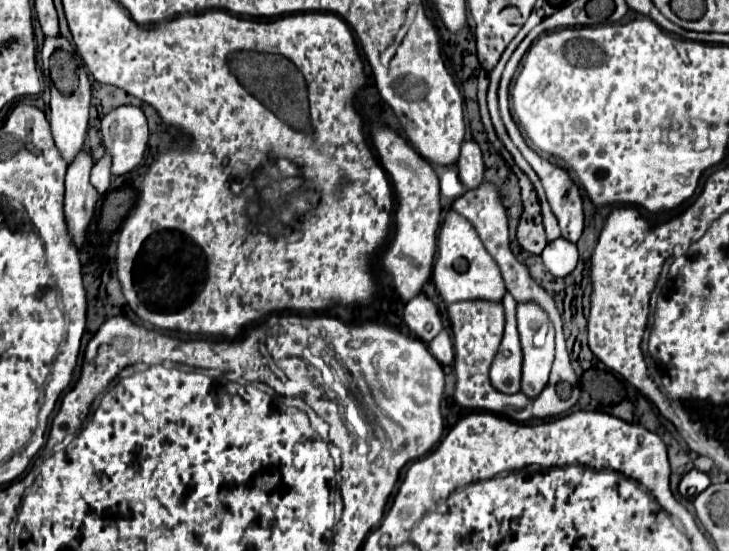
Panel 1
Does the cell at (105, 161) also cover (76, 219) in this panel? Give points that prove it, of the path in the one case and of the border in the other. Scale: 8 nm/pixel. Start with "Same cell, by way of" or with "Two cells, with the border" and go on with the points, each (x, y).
Two cells, with the border (96, 162), (93, 165), (93, 168), (91, 169), (90, 180), (93, 184), (93, 187), (95, 187), (96, 192), (99, 192), (99, 195), (101, 197)

